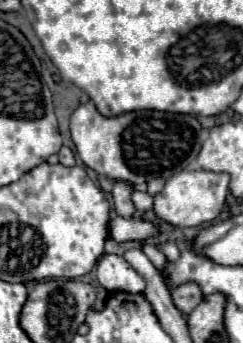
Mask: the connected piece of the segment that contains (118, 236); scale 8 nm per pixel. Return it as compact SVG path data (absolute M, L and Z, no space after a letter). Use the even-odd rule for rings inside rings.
M116 216L110 222L110 236L118 242L126 242L126 240L136 240L136 242L144 242L146 238L154 236L158 232L158 228L152 222L146 220L134 220L134 218L122 218Z

